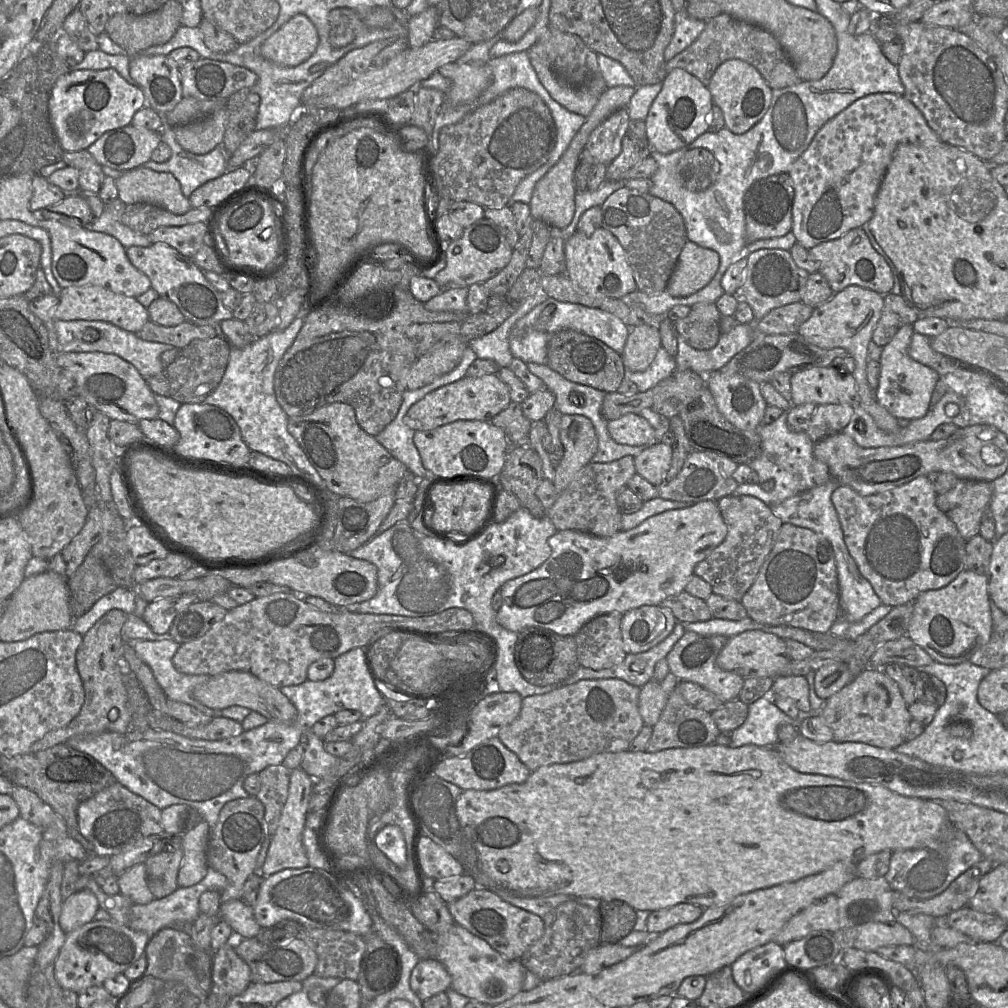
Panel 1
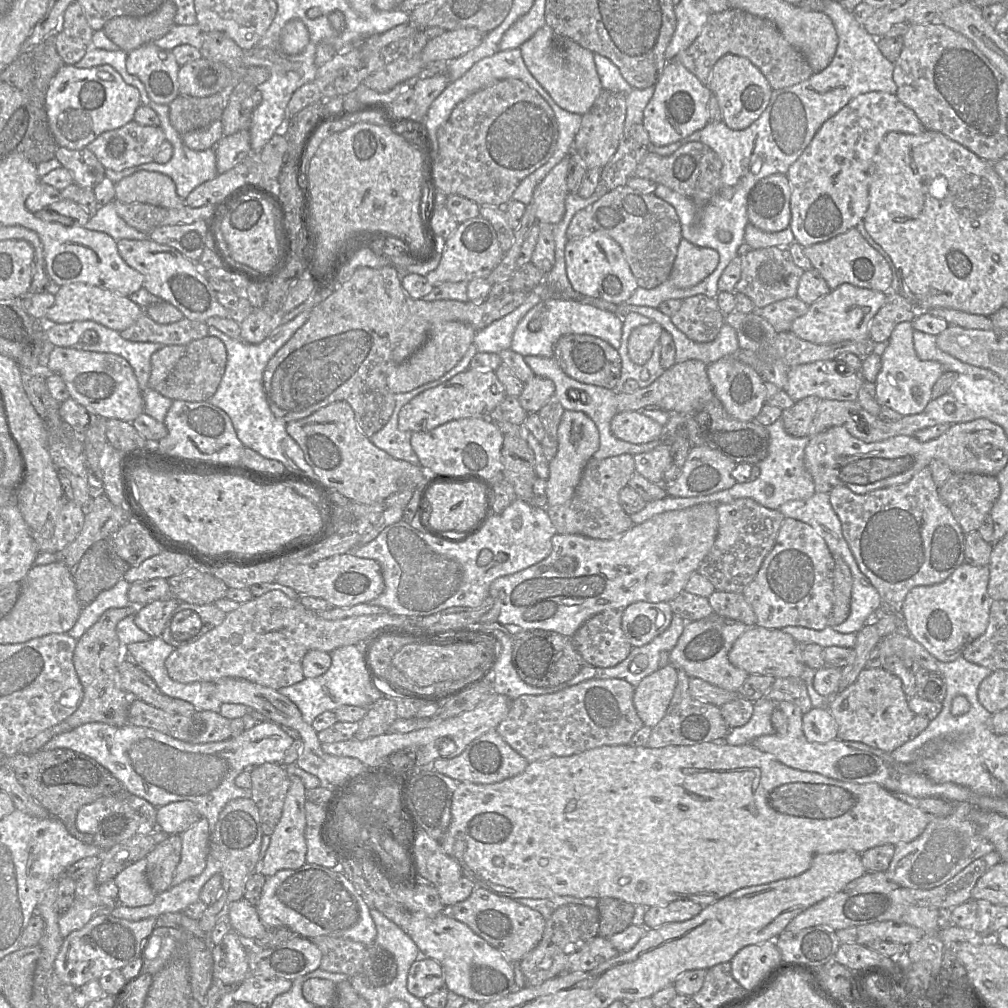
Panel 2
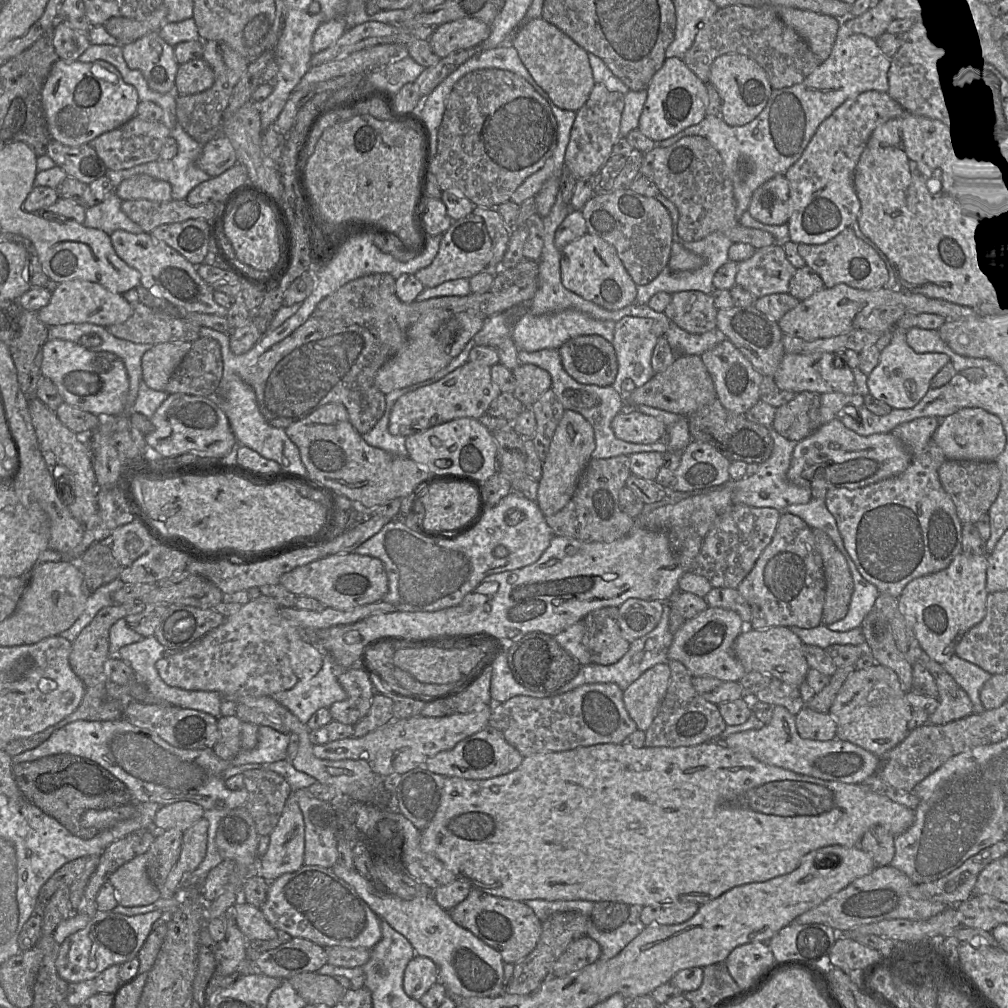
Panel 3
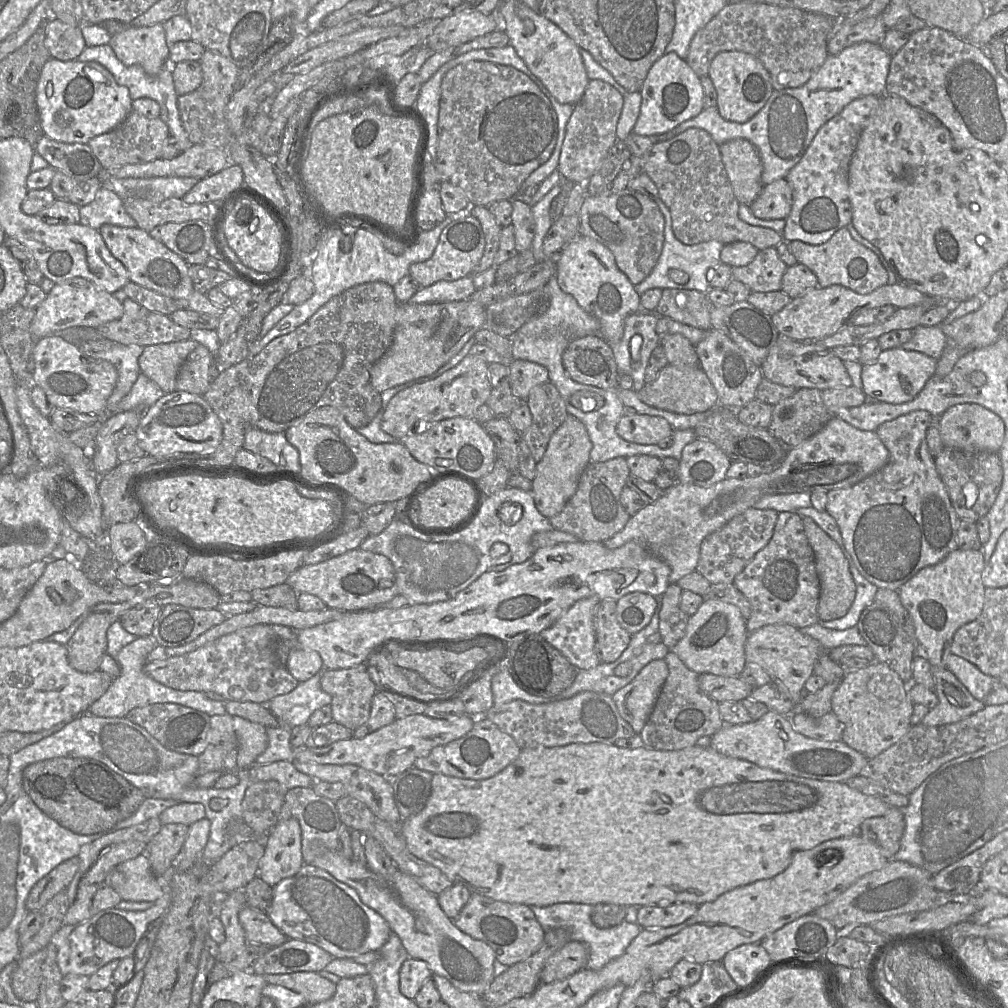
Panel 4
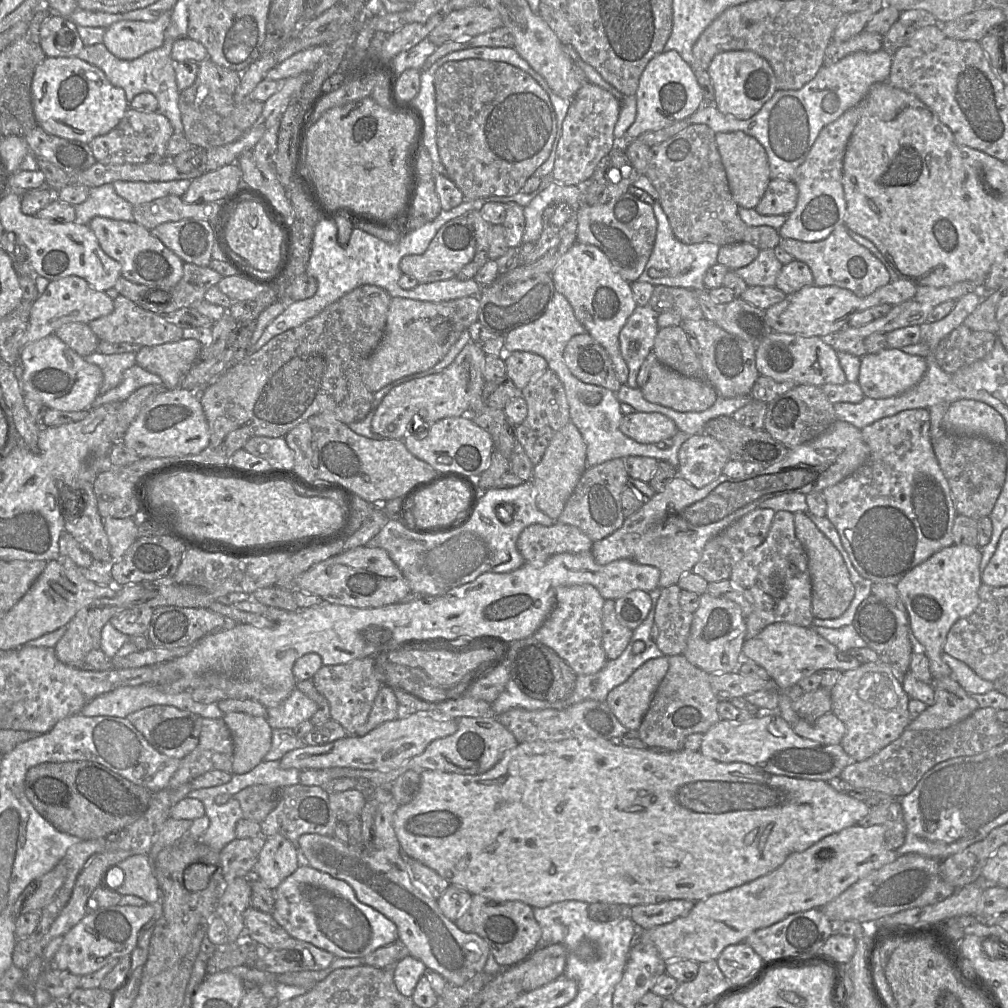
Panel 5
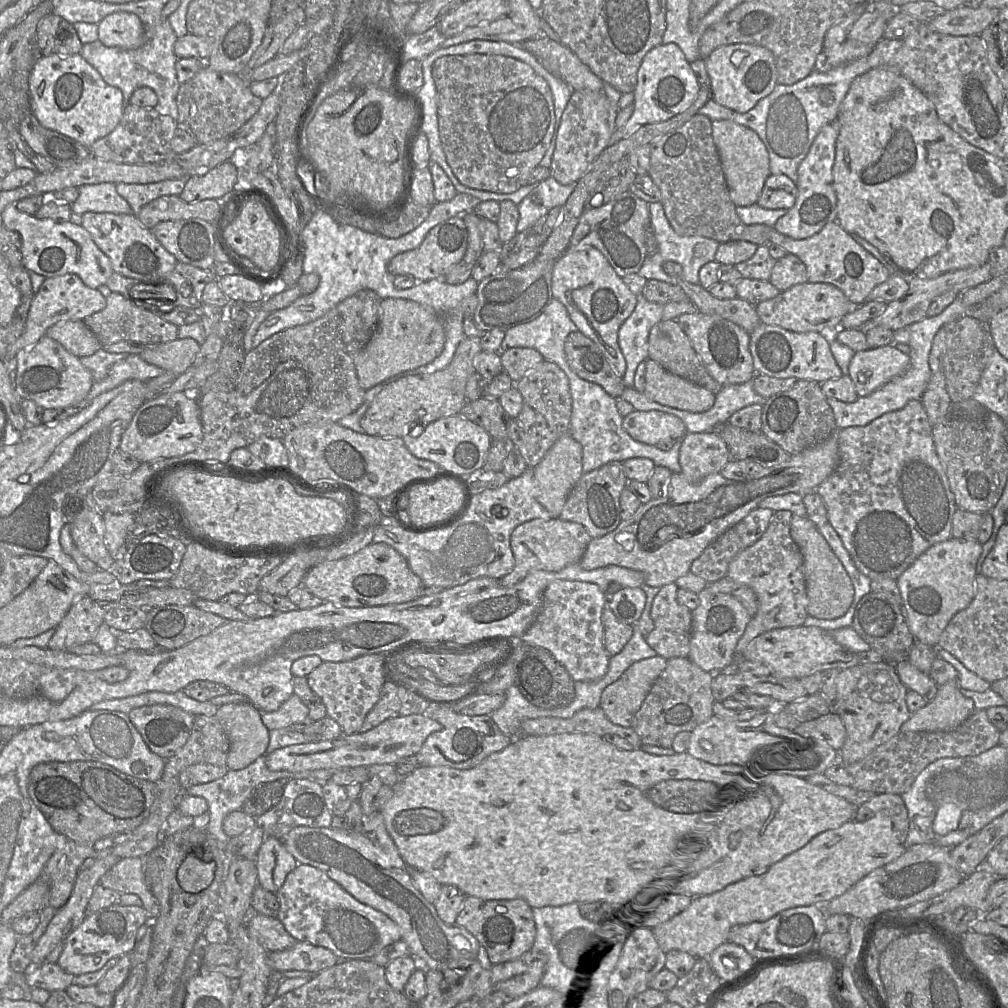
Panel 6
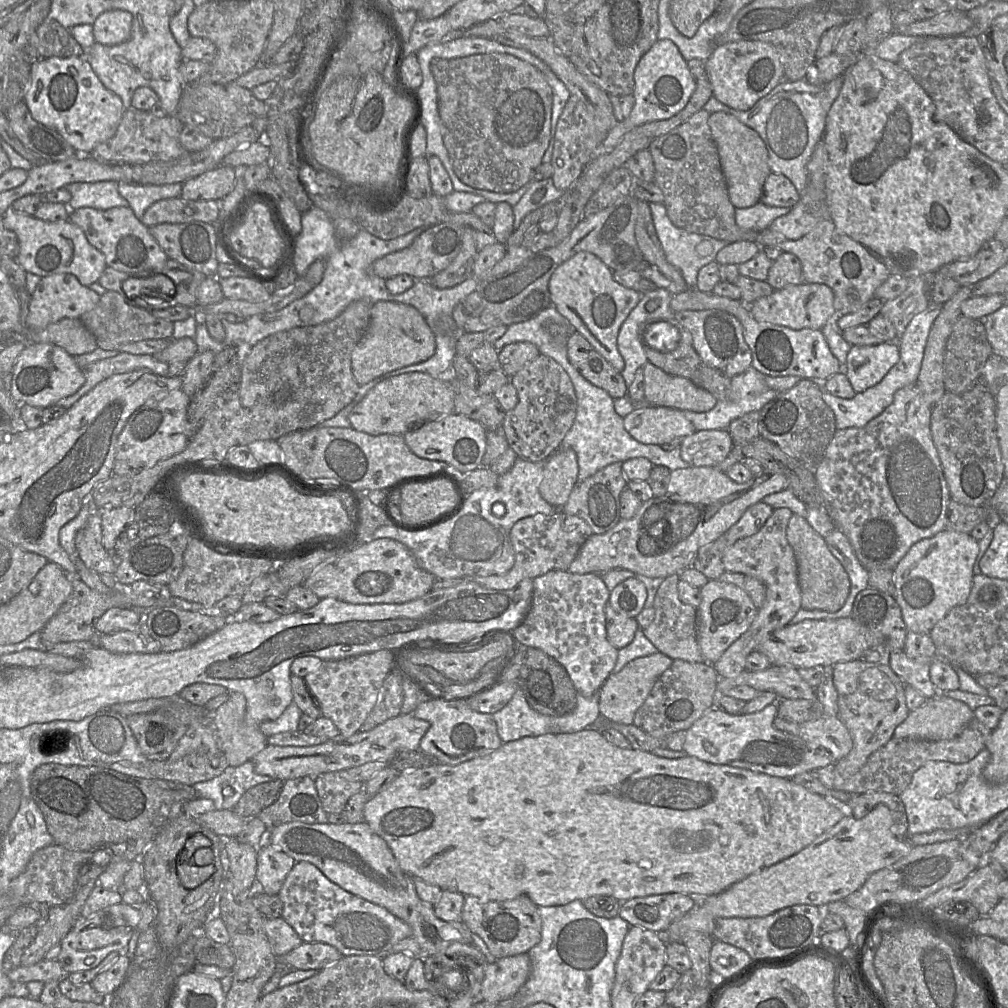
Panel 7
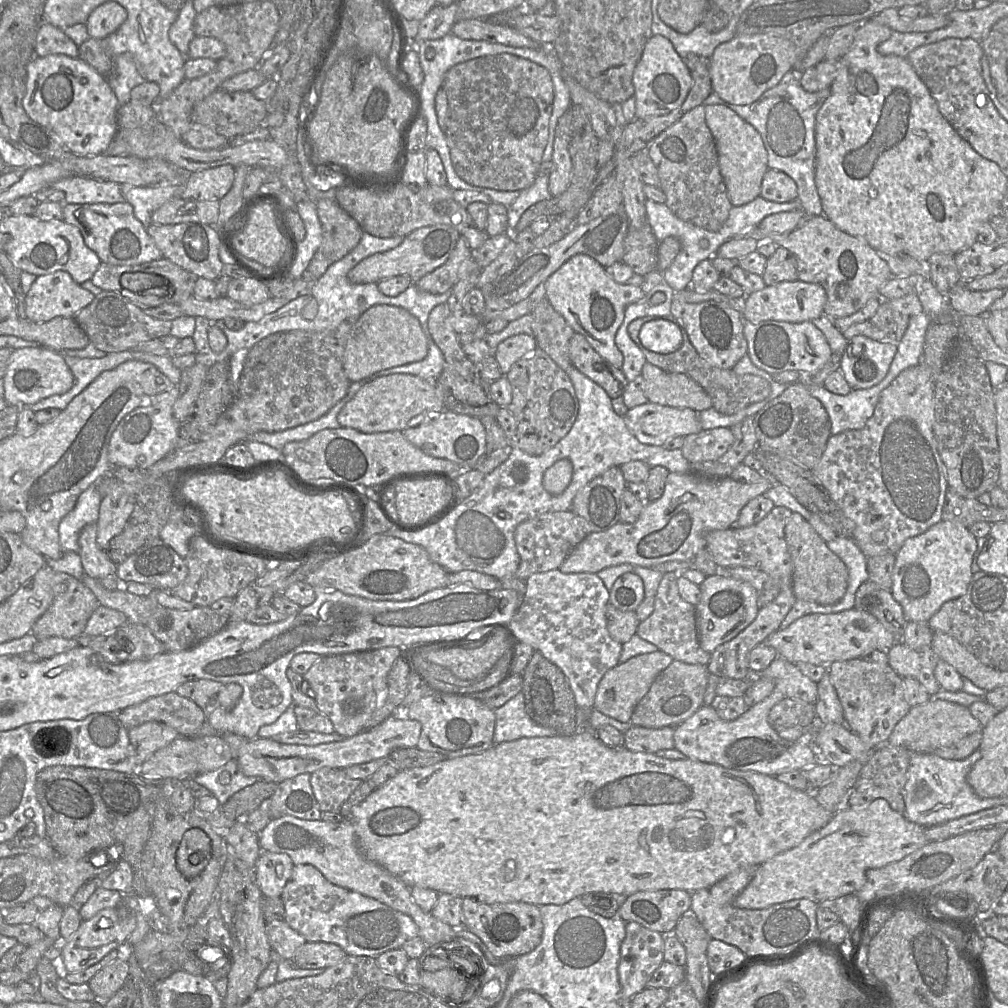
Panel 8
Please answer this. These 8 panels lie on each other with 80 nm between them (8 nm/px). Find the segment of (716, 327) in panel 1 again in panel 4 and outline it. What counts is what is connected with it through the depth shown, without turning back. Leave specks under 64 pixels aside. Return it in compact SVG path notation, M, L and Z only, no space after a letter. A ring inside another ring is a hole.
M665 288L654 311L682 324L707 331L711 328L712 305L707 295L697 290Z

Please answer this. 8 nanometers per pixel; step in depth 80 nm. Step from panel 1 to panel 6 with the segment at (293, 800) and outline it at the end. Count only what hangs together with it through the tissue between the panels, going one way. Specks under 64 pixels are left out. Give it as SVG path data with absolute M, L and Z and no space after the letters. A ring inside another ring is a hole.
M267 837L264 840L255 861L258 884L273 893L277 893L284 884L287 875L298 865L282 840L275 837Z

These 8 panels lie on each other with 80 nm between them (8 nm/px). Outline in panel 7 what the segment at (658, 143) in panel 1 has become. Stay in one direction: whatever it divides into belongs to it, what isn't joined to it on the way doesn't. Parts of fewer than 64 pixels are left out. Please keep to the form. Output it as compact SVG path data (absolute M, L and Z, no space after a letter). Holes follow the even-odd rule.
M657 39L635 68L633 91L635 103L629 117L617 122L609 131L598 153L611 151L626 133L639 125L666 120L676 115L687 105L695 88L696 79L675 43L670 39Z

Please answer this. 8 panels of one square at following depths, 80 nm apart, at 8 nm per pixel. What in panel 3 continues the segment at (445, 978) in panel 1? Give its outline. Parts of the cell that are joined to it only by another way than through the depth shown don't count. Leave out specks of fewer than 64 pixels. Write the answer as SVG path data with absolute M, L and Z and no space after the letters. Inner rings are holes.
M415 955L407 964L403 976L403 989L412 999L419 1000L438 982L438 968L429 958Z

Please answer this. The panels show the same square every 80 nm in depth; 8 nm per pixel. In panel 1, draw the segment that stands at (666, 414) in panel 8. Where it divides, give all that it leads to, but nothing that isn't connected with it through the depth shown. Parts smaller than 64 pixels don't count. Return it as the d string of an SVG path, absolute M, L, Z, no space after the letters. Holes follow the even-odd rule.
M628 413L607 422L607 429L612 439L630 446L646 444L655 433L655 429L640 414Z

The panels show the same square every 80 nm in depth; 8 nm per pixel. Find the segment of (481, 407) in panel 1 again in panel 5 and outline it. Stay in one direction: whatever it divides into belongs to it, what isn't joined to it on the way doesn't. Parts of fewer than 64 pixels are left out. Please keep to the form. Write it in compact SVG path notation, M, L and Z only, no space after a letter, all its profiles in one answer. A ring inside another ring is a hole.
M471 341L453 362L439 373L394 387L376 409L371 421L372 431L382 438L403 440L408 433L410 422L417 422L417 434L421 434L441 419L469 414L475 399L482 396L486 383L484 379L485 356L478 343Z

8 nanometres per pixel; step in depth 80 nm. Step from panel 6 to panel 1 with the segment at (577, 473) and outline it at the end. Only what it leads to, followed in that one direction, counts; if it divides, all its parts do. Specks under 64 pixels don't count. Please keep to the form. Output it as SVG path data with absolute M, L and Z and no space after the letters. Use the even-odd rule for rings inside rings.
M563 414L559 428L564 456L555 467L553 485L558 493L572 482L577 472L591 461L598 439L592 422L583 415Z

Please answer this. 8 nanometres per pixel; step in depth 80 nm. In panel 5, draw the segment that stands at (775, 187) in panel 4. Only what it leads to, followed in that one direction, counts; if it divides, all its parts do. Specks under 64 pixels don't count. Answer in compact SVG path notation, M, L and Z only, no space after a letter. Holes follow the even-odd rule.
M770 179L755 211L760 215L787 216L796 206L798 191L792 180Z

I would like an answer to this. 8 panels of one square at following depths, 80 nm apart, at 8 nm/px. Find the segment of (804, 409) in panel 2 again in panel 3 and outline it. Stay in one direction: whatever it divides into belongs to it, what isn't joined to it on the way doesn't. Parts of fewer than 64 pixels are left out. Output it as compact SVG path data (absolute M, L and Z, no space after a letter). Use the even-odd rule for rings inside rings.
M800 392L788 403L776 408L771 425L781 436L800 442L821 426L820 395Z

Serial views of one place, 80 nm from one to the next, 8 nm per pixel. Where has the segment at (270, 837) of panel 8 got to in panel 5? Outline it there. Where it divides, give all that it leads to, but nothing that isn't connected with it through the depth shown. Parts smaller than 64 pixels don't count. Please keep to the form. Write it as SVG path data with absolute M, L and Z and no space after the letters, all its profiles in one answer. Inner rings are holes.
M358 781L358 787L367 799L377 801L377 812L374 821L373 851L366 851L362 847L355 847L344 843L335 836L320 834L303 834L298 839L298 849L309 865L319 871L325 872L335 879L346 882L355 892L357 899L392 921L398 930L398 940L409 951L409 955L420 960L428 971L441 975L447 983L461 986L484 971L489 954L488 944L477 934L461 931L455 922L444 916L438 907L437 900L432 898L421 886L416 884L402 858L402 848L398 842L394 829L394 814L398 808L391 792L390 786L374 787Z

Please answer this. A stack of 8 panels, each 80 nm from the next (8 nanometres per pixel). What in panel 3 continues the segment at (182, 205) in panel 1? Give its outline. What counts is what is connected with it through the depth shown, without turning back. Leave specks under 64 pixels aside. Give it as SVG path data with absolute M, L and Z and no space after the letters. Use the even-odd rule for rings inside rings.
M137 175L122 181L115 193L122 201L146 199L165 202L172 200L171 185L148 175Z

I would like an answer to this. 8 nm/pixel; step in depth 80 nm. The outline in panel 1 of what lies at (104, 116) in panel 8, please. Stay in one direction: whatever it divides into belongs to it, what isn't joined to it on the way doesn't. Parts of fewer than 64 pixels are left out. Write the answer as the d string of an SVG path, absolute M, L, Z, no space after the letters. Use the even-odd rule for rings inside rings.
M115 69L76 70L61 76L50 97L50 116L65 152L87 150L104 133L132 124L135 113L147 105L143 91L128 83Z

